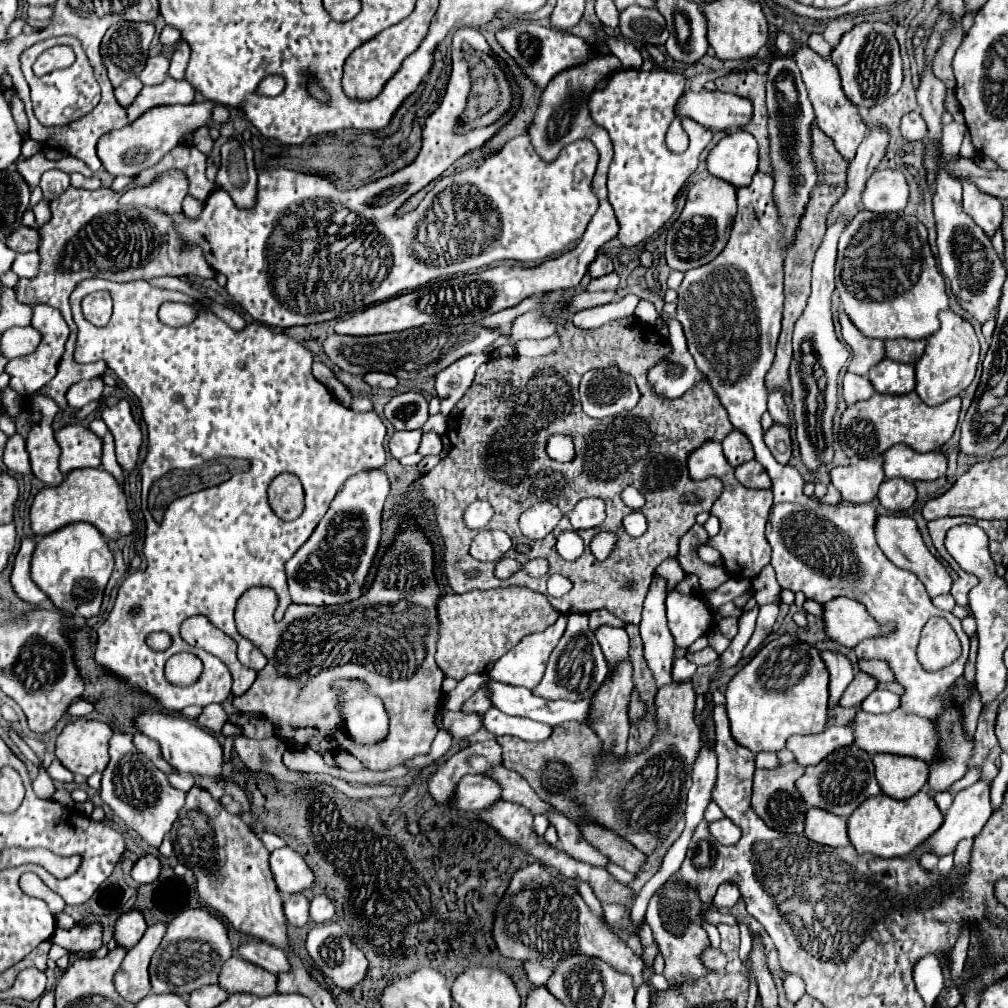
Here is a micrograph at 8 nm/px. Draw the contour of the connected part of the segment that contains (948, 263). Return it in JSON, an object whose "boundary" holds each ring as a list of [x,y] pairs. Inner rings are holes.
{"boundary":[[[939,168],[935,180],[935,224],[937,224],[937,248],[939,248],[939,266],[943,276],[949,278],[951,290],[959,300],[959,306],[971,314],[979,324],[995,320],[997,304],[1001,298],[1001,286],[1005,282],[1005,268],[997,256],[989,236],[973,222],[971,216],[963,212],[961,206],[961,184],[945,170]]]}

